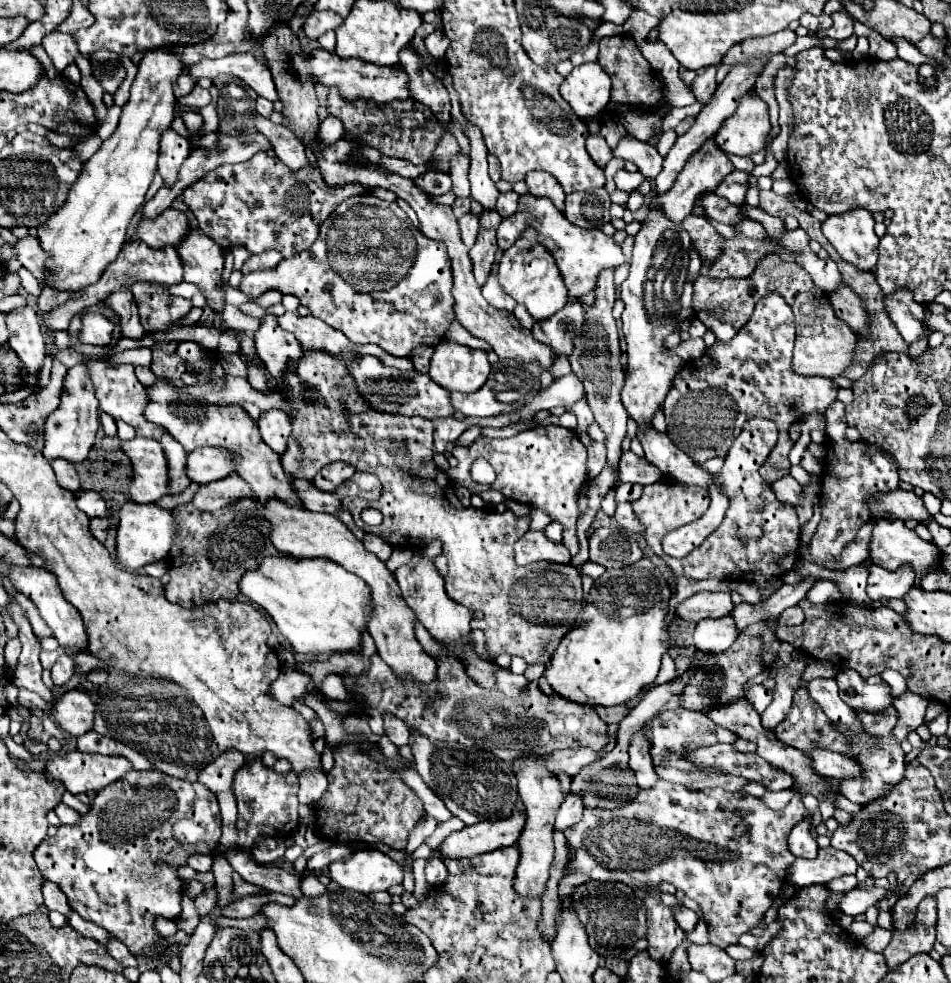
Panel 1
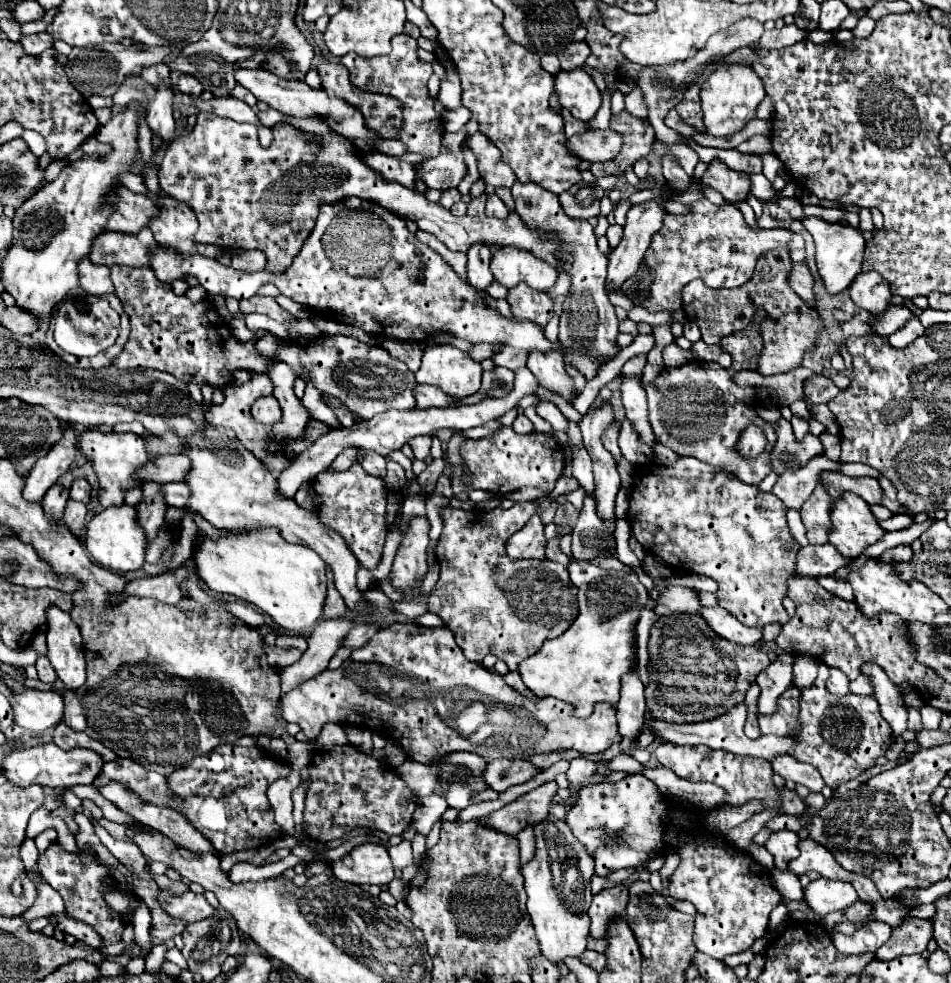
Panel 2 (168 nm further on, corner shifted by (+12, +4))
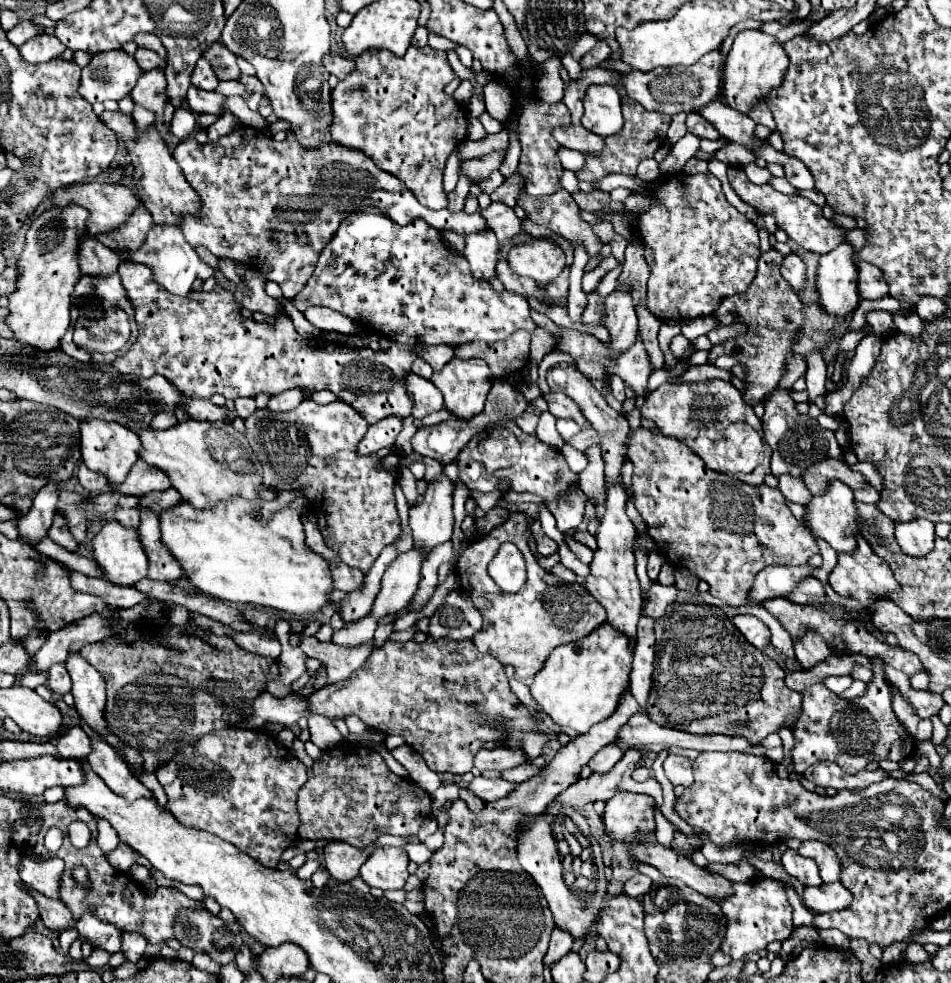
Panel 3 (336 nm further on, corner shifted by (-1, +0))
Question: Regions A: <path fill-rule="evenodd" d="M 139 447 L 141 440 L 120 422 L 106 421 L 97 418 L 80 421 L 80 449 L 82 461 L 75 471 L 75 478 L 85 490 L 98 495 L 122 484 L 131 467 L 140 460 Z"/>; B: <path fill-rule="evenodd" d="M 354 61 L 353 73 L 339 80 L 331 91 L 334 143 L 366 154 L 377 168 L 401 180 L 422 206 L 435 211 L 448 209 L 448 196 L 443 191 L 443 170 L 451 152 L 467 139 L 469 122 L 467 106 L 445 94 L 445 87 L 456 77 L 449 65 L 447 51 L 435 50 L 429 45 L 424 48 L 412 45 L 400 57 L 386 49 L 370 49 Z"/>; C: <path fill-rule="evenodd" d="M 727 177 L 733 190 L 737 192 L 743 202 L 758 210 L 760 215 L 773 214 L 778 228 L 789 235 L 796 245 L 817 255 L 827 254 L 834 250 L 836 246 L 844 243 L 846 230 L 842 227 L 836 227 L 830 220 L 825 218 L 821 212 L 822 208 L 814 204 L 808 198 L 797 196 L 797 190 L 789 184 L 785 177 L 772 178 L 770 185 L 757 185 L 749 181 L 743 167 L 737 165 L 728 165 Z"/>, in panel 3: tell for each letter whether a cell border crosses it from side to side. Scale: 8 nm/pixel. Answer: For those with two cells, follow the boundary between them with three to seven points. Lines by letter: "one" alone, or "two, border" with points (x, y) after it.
A: two, border (81, 462), (90, 469), (99, 471), (107, 479), (111, 488)
B: one
C: two, border (770, 184), (782, 193), (796, 195)

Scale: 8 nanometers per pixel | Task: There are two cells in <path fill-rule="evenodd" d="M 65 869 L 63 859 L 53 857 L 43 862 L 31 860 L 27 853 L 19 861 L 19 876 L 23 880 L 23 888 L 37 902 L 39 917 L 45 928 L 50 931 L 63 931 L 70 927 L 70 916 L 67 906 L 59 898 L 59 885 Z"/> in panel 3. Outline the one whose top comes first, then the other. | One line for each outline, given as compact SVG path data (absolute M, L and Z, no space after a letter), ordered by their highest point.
M27 853L19 861L19 876L23 883L32 886L32 889L45 894L48 898L59 898L59 885L65 869L63 859L53 857L43 862L31 860Z
M23 884L23 888L27 893L31 893L31 896L37 902L37 907L39 908L39 917L45 928L50 931L63 931L70 927L70 923L67 924L67 918L70 922L70 916L67 906L63 905L61 900L56 900L54 898L48 898L43 893L39 893L38 890L32 889L32 886Z

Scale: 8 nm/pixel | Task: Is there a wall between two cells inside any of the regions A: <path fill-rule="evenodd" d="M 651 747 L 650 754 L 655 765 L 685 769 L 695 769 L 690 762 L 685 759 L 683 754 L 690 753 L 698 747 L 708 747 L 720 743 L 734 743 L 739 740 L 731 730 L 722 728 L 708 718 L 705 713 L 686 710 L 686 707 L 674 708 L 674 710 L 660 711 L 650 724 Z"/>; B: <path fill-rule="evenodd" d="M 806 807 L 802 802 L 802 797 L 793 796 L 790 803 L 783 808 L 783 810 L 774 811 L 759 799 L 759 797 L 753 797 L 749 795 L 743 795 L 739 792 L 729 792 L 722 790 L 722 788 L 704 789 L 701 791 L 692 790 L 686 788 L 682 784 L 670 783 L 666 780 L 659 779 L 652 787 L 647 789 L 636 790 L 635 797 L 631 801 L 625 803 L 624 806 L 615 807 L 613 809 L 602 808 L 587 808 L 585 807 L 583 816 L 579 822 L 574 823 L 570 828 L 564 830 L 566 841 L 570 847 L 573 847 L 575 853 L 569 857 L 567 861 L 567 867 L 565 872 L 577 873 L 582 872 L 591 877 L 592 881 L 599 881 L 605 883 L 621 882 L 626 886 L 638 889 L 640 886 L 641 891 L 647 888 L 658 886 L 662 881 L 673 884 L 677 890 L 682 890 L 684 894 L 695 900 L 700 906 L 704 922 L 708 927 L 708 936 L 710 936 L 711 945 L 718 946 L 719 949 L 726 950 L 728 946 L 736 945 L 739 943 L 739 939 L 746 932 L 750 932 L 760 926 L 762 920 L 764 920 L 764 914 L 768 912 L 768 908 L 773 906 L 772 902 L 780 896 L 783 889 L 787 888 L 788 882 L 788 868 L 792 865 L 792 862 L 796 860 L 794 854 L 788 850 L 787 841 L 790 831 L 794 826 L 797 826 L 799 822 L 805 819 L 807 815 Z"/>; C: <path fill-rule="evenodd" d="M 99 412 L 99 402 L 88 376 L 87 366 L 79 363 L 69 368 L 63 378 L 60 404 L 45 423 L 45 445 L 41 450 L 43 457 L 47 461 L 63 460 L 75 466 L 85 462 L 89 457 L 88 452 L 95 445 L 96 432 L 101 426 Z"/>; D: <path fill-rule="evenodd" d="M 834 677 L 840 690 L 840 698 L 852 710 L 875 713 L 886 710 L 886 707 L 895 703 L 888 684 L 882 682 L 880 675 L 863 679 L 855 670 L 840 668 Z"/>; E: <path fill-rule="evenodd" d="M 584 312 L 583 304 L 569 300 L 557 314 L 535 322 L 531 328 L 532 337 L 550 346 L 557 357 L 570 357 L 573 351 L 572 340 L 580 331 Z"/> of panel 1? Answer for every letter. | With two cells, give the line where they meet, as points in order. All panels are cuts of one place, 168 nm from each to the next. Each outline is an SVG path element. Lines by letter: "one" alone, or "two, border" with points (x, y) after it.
A: one
B: one
C: one
D: one
E: one

